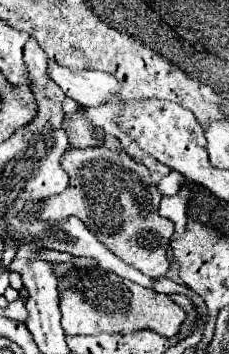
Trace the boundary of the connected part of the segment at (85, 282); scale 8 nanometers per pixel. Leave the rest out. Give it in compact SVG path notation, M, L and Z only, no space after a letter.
M71 268L59 280L61 292L61 326L65 334L99 334L99 332L117 332L127 334L135 330L151 328L161 336L173 338L181 330L183 320L187 318L185 310L169 300L167 294L157 294L149 288L143 288L131 280L119 278L113 272L99 268Z

